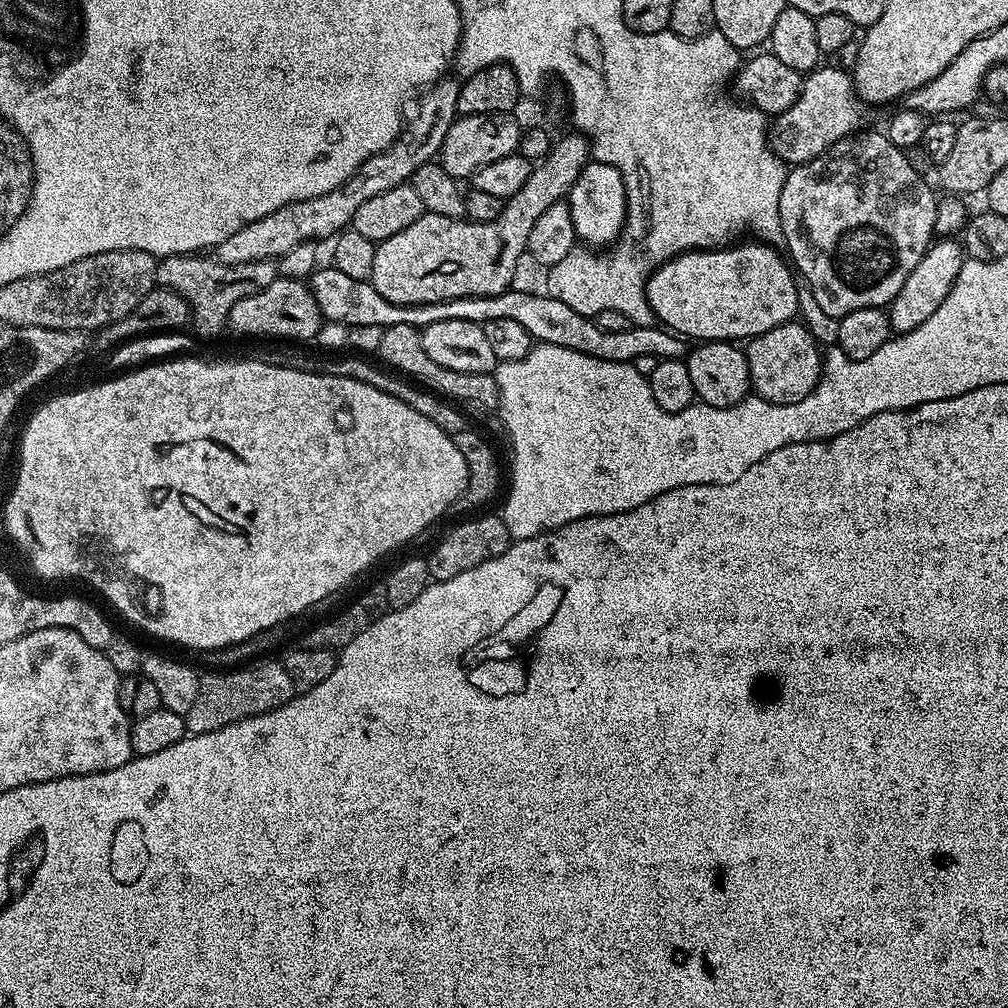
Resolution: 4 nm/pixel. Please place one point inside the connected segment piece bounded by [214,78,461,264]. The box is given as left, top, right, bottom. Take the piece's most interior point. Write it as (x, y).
(330, 214)

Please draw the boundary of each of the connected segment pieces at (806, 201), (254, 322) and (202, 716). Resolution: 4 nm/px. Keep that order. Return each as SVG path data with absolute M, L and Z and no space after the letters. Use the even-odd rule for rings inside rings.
M861 130L842 138L821 156L795 165L785 175L782 194L778 198L787 255L802 280L804 275L813 302L833 318L854 310L884 308L891 304L906 278L910 278L910 270L922 262L936 230L938 196L920 177L919 170L904 157L907 156L905 149L894 146L883 131L868 131Z
M280 276L266 290L258 294L250 294L242 298L242 302L234 302L234 310L230 310L227 327L241 332L244 336L260 336L259 338L275 338L281 342L315 341L322 317L318 310L318 302L314 302L311 287L304 280L291 280Z
M260 660L257 664L248 664L245 668L236 668L233 672L212 672L201 675L198 686L198 699L190 706L186 717L186 728L193 736L222 730L242 718L257 716L274 710L294 695L292 679L283 663L277 660Z

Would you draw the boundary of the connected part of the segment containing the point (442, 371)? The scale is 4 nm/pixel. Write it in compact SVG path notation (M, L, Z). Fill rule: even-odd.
M401 324L385 328L380 339L378 356L385 360L383 363L393 373L423 386L427 391L434 392L441 398L459 402L461 405L469 404L472 408L499 409L500 391L495 375L487 372L459 372L458 370L450 370L446 366L438 366L438 362L434 362L434 358L430 358L430 354L426 354L426 350L422 350L419 328L402 326Z

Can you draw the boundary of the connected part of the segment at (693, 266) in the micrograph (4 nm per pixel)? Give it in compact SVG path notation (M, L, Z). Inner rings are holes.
M763 242L751 243L683 252L680 256L675 256L673 260L667 260L661 264L649 276L647 286L648 305L656 315L657 321L681 337L689 341L692 339L692 342L710 340L744 342L766 330L774 330L774 326L789 323L795 317L792 315L800 304L800 296L796 293L797 277L789 261L777 249Z

